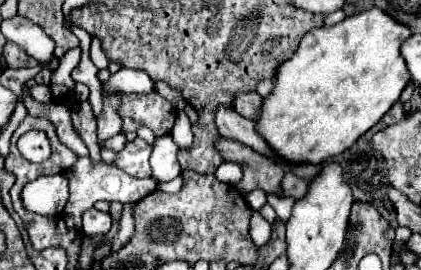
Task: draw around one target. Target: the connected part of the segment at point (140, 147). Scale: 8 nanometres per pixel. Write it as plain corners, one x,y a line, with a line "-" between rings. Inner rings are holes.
136,138
133,141
127,142
123,150
117,153
114,164
128,172
130,176
138,176
138,178
146,178
150,176
150,158
152,146
147,144
141,138
-
122,158
122,160
120,160

